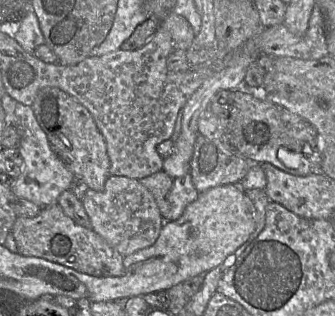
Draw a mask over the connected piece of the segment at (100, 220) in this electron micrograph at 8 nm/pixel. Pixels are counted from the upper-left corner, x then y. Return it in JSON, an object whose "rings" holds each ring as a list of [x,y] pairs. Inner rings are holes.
{"rings":[[[108,176],[102,191],[89,188],[82,204],[93,230],[124,257],[153,245],[165,222],[152,193],[137,179],[125,176]]]}

